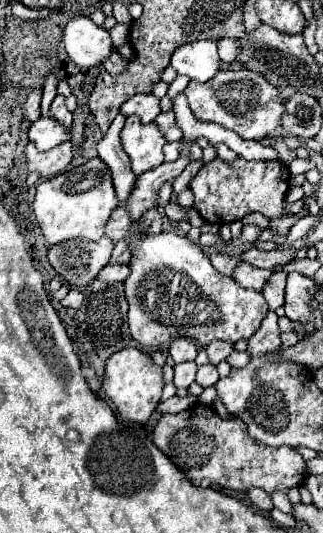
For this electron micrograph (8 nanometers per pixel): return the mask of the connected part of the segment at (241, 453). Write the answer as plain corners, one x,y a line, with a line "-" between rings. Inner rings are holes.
194,403
182,413
164,413
154,427
154,445
166,453
172,463
176,463
192,481
210,479
222,487
248,491
252,487
260,487
268,493
282,491
286,493
290,487
300,487
306,477
306,461
292,447
272,449
264,443
250,439
246,425
232,417
222,419
212,405

